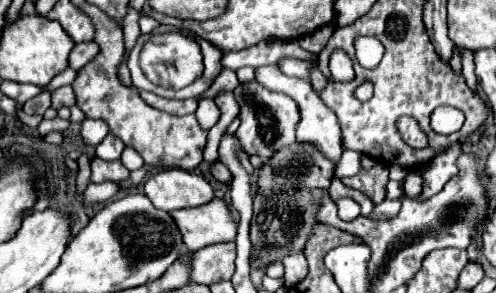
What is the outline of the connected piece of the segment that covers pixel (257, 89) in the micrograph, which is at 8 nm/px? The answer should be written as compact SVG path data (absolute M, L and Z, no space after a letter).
M256 80L238 84L234 88L234 96L240 106L240 126L236 130L236 136L240 138L246 154L258 154L262 160L270 160L276 150L296 142L296 126L300 122L300 112L298 104L290 96L272 92Z

